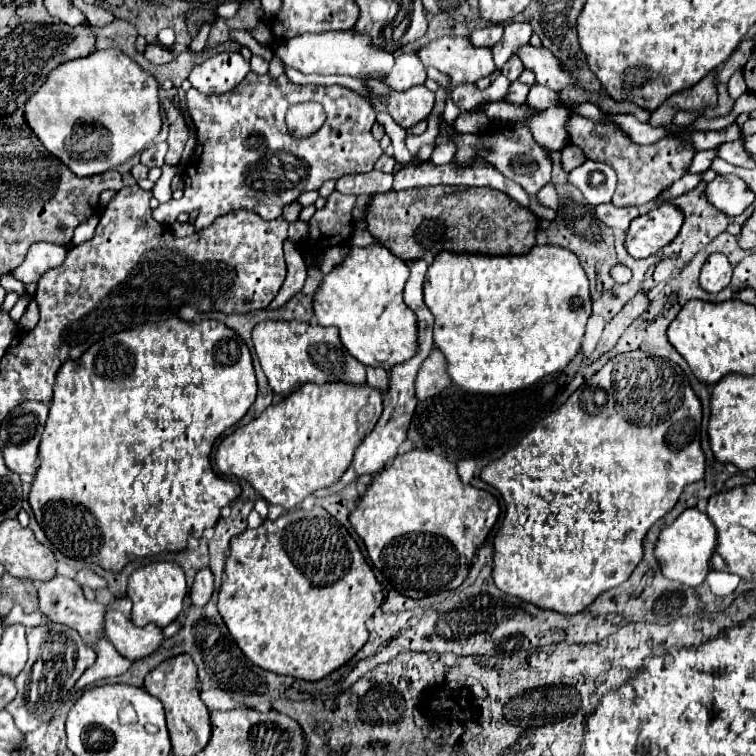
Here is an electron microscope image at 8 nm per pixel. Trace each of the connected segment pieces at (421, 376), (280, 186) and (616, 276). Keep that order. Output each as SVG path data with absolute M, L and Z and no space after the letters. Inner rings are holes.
M433 348L433 352L423 362L423 366L417 374L417 380L415 380L417 398L419 400L433 398L433 396L441 394L441 390L449 388L449 384L451 384L451 380L449 380L449 374L447 374L445 356L439 348Z
M249 72L249 76L245 76L245 80L237 88L233 88L233 92L225 92L223 96L205 96L195 88L191 88L185 96L191 118L197 126L197 146L183 170L183 198L159 204L159 208L153 210L153 218L167 226L171 226L181 212L191 214L197 210L197 230L211 226L215 218L225 216L231 210L251 210L265 220L275 220L281 216L283 206L291 204L301 192L319 190L323 182L339 180L347 174L369 172L383 154L379 140L371 134L371 126L375 124L373 106L345 86L301 86L293 84L287 76L271 78L269 74L259 76L255 72ZM301 102L319 102L327 114L325 124L307 138L295 138L285 124L289 106Z
M620 263L614 266L611 270L611 277L615 280L616 283L627 283L631 279L631 276L631 270Z

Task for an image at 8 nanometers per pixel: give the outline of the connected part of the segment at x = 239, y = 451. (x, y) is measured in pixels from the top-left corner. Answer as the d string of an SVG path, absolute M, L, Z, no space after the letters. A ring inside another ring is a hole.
M303 384L289 398L281 400L279 404L271 404L247 426L237 428L225 436L217 446L215 464L221 472L247 480L269 504L279 504L285 510L291 510L317 488L327 488L337 482L337 478L341 478L341 472L345 472L353 460L355 448L375 428L381 412L383 394L369 384ZM365 404L375 406L375 418L367 424L359 424L355 416Z

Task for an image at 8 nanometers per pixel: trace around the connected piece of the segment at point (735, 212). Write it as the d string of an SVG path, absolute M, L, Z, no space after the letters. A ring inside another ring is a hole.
M725 174L707 184L707 198L727 216L739 216L753 202L753 190L739 176Z

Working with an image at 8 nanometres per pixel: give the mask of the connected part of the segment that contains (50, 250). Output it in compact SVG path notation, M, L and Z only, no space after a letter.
M37 242L29 248L25 262L13 270L13 276L21 280L23 284L35 284L47 272L49 268L57 268L65 260L67 248L49 244L49 242Z

